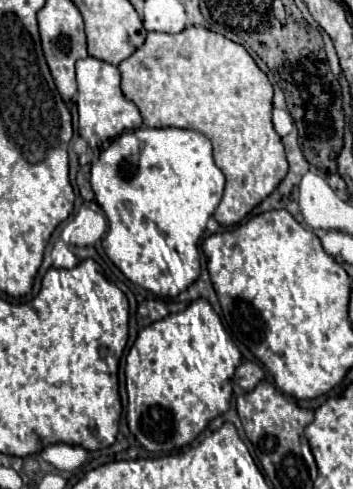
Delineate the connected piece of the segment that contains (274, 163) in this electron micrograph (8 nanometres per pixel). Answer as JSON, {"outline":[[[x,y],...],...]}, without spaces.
{"outline":[[[187,27],[185,31],[175,35],[151,31],[147,33],[145,43],[137,47],[129,59],[119,63],[119,71],[121,91],[139,107],[143,125],[193,129],[211,139],[215,163],[227,177],[223,199],[213,213],[217,223],[231,227],[243,221],[249,211],[257,207],[265,197],[269,197],[287,175],[285,147],[271,121],[273,87],[243,45],[233,43],[221,33],[209,31],[205,27]]]}

